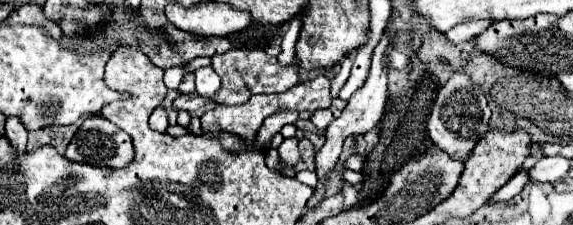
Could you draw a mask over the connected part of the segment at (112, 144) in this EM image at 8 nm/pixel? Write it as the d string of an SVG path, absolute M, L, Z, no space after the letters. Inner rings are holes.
M91 115L67 145L67 159L77 163L125 167L133 159L131 137L101 115Z

